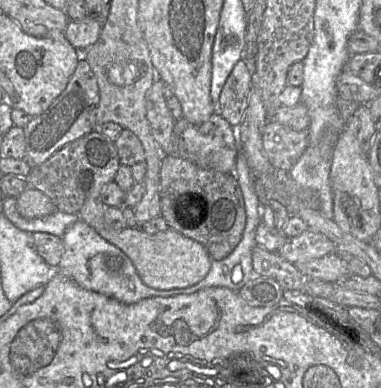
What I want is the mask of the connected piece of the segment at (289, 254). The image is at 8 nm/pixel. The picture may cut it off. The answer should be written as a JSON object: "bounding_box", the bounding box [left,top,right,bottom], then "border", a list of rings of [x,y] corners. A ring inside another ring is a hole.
{"bounding_box":[277,229,336,264],"border":[[[307,229],[298,236],[286,238],[277,254],[294,264],[318,259],[335,251],[336,246],[328,237]]]}

